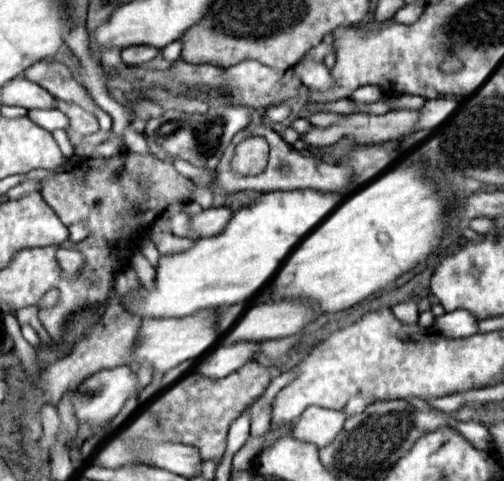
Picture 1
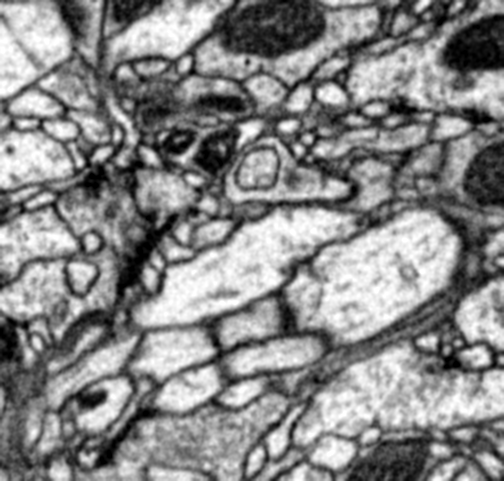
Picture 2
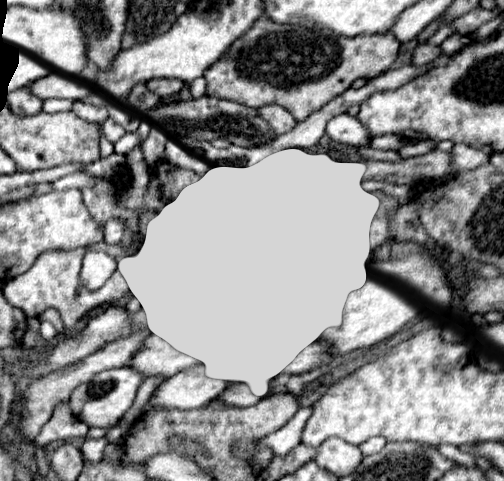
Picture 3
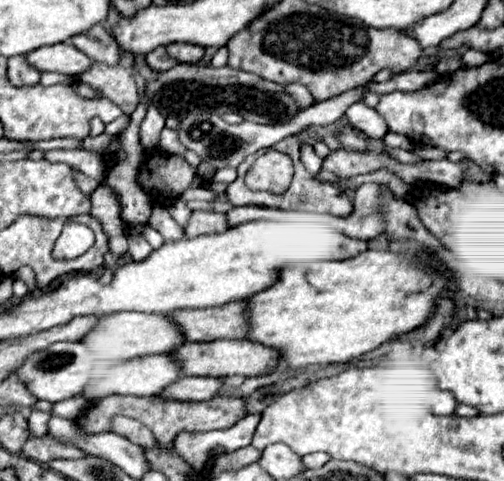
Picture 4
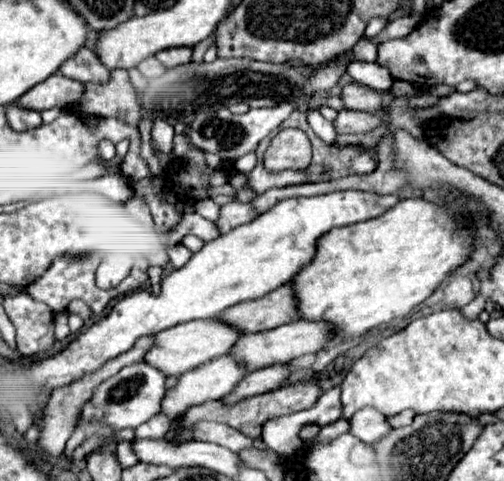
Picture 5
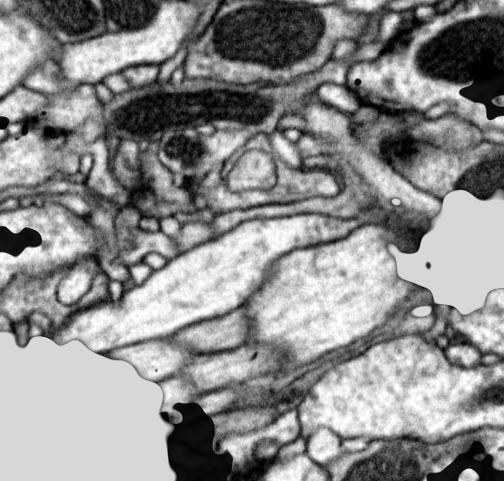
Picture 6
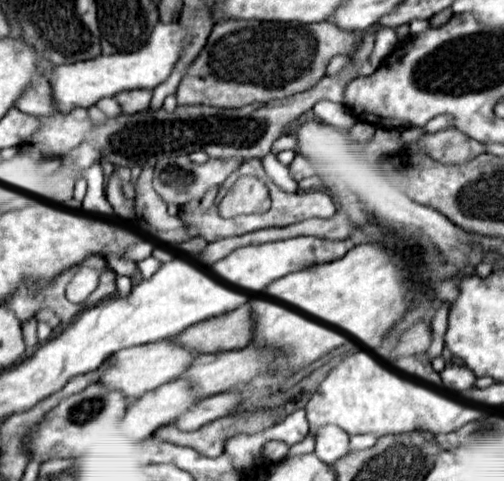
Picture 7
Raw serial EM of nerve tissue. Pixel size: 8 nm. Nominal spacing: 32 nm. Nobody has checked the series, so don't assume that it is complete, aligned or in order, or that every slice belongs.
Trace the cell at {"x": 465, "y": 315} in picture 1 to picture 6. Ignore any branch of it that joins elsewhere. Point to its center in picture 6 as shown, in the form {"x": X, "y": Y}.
{"x": 466, "y": 355}

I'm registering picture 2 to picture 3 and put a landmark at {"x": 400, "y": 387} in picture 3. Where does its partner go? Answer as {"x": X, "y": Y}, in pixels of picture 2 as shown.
{"x": 386, "y": 383}

